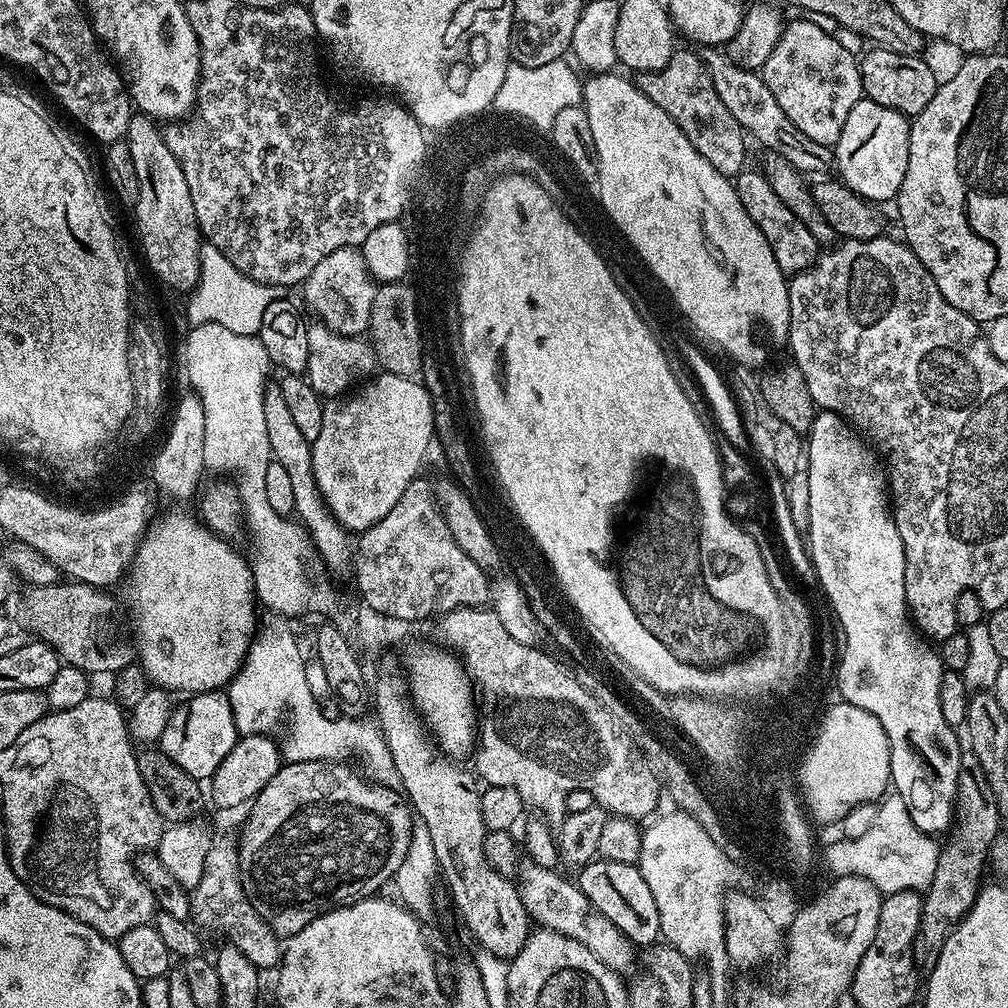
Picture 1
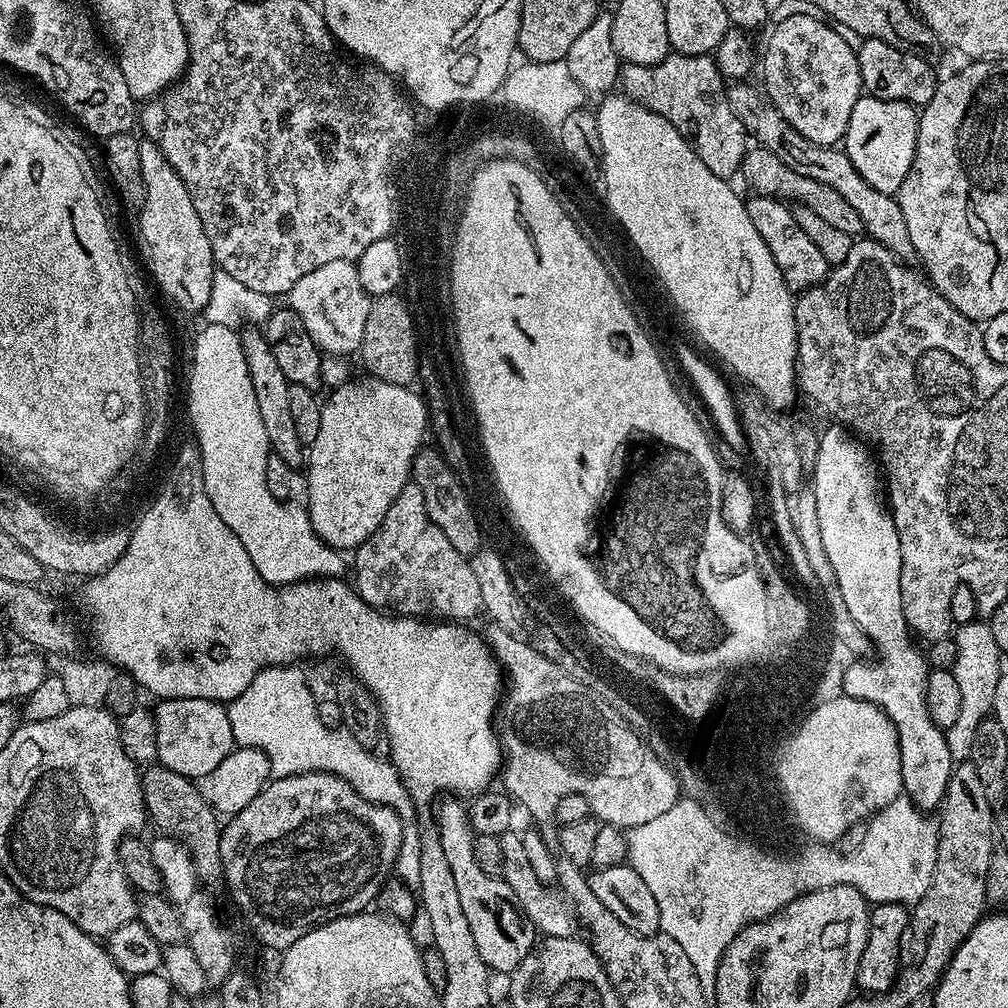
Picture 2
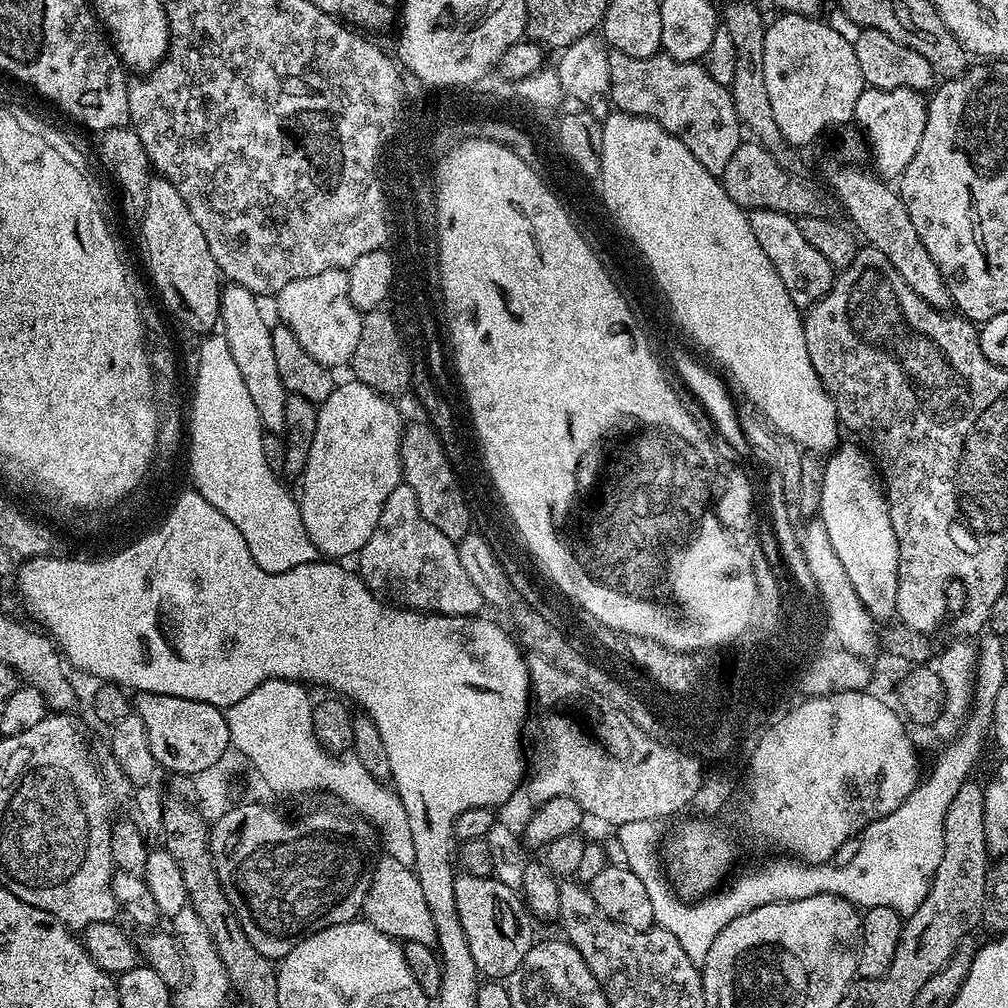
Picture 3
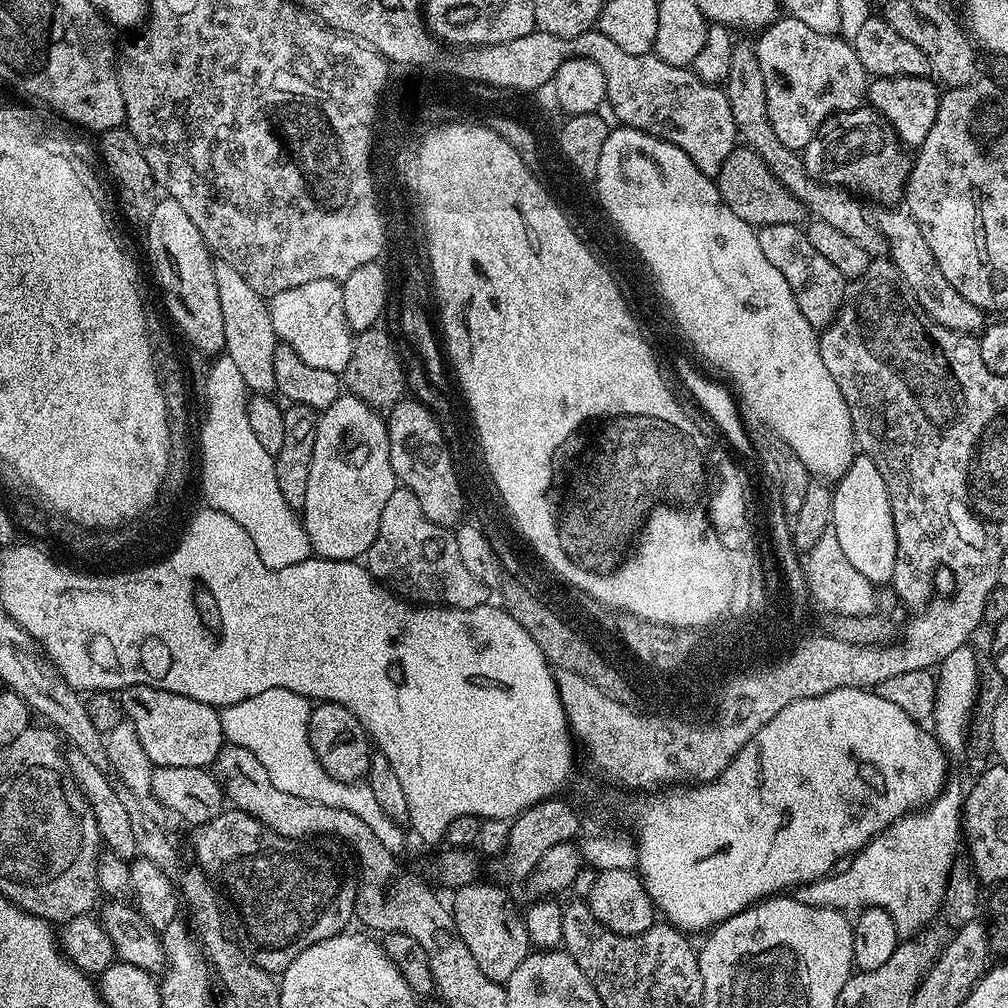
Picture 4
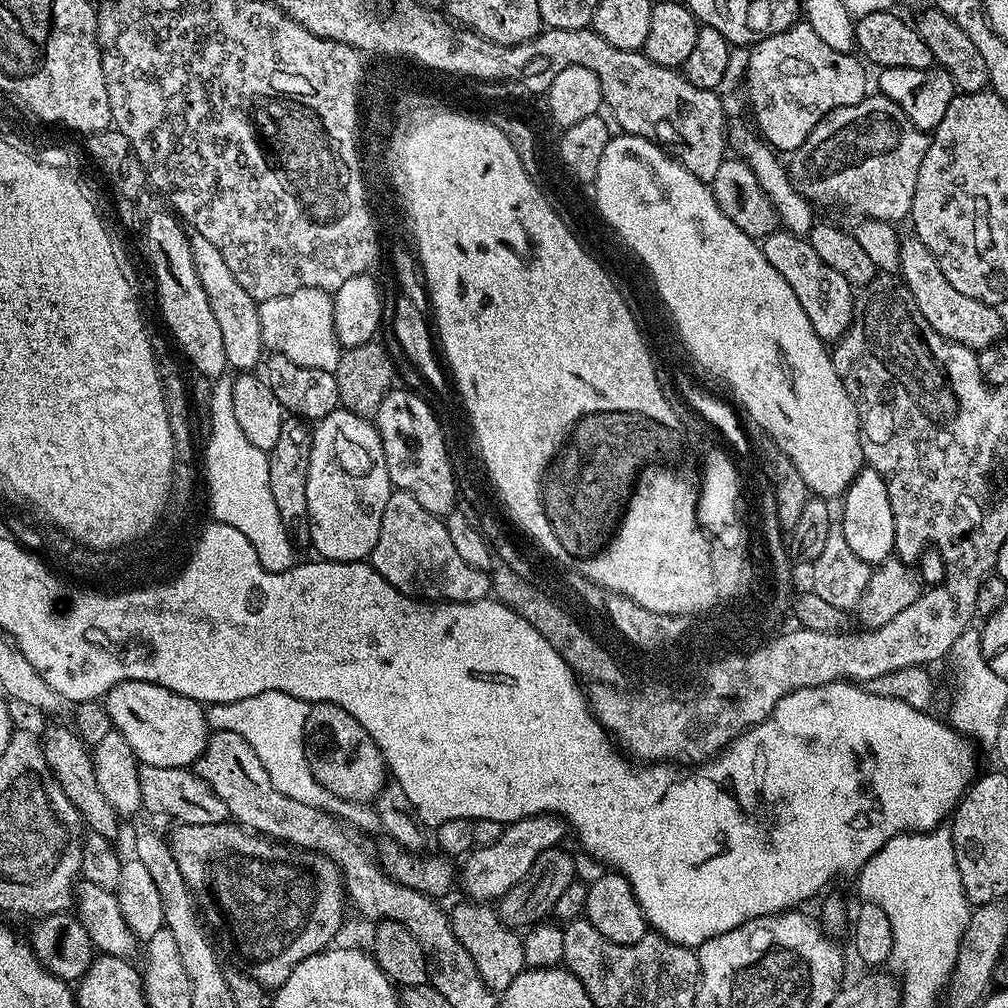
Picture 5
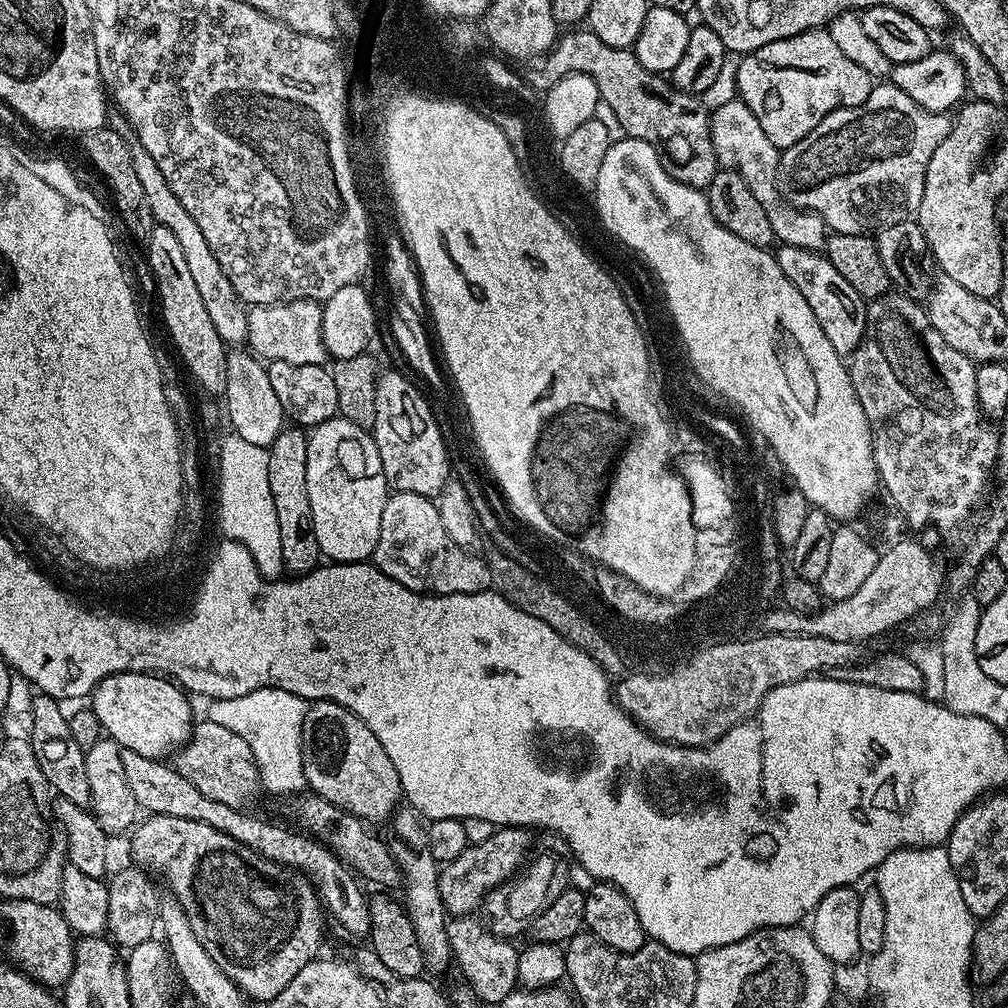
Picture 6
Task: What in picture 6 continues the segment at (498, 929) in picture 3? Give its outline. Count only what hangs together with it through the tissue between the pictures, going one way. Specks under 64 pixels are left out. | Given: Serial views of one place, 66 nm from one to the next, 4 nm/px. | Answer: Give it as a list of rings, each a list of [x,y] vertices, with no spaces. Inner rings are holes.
[[[475,915],[457,916],[448,920],[448,941],[455,965],[464,974],[464,982],[471,988],[473,997],[484,1004],[498,1006],[511,992],[518,988],[518,958],[520,953],[511,939],[496,936],[483,919],[476,920]]]

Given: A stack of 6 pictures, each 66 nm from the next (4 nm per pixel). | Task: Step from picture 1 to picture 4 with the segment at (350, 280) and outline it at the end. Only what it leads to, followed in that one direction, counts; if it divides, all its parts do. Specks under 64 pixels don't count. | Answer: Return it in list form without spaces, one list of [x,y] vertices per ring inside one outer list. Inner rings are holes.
[[[337,281],[306,282],[303,286],[294,286],[294,290],[282,290],[282,294],[274,294],[268,300],[268,313],[277,341],[290,346],[290,350],[294,350],[302,362],[337,374],[346,370],[354,332],[348,326],[343,290]]]

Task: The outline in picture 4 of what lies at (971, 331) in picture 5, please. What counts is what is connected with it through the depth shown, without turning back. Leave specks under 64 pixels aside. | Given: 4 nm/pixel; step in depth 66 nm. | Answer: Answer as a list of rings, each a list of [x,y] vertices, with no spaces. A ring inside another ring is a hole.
[[[884,206],[879,211],[874,219],[884,239],[887,259],[896,267],[914,298],[918,298],[922,310],[926,310],[934,322],[953,328],[955,332],[979,333],[985,327],[986,313],[972,302],[966,302],[966,298],[946,282],[946,274],[938,270],[938,262],[934,262],[934,254],[930,254],[930,246],[926,246],[926,238],[922,238],[918,222],[914,222],[912,215],[900,206]]]

